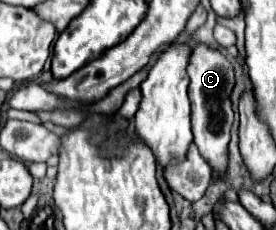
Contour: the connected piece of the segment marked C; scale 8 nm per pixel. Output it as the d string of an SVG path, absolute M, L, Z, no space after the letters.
M194 44L194 54L190 54L188 76L190 76L188 96L192 102L194 144L210 164L214 178L218 178L224 174L228 166L228 142L230 142L230 128L234 122L230 102L230 94L234 88L234 66L226 60L226 56L220 50L214 50L206 44Z

